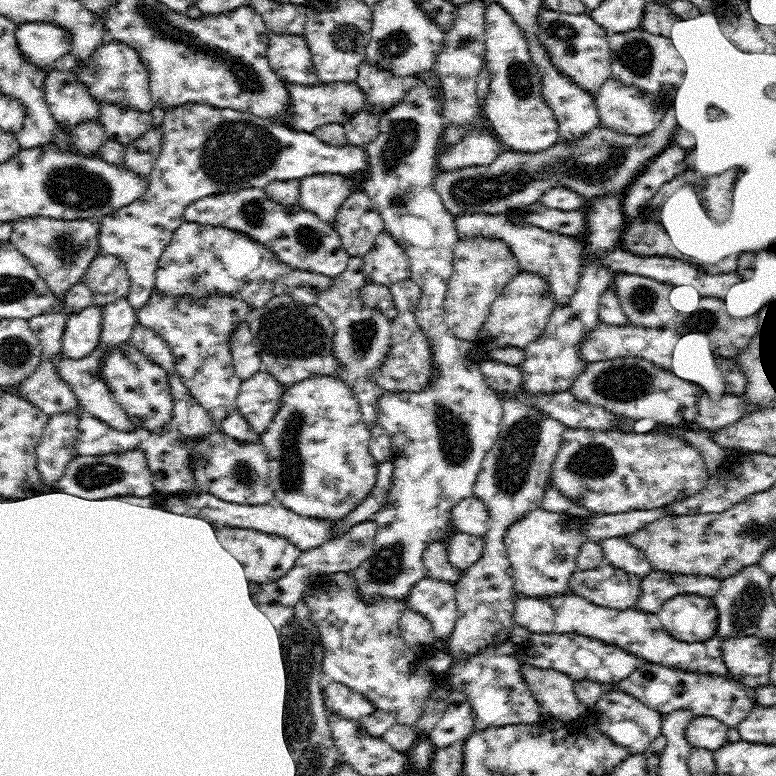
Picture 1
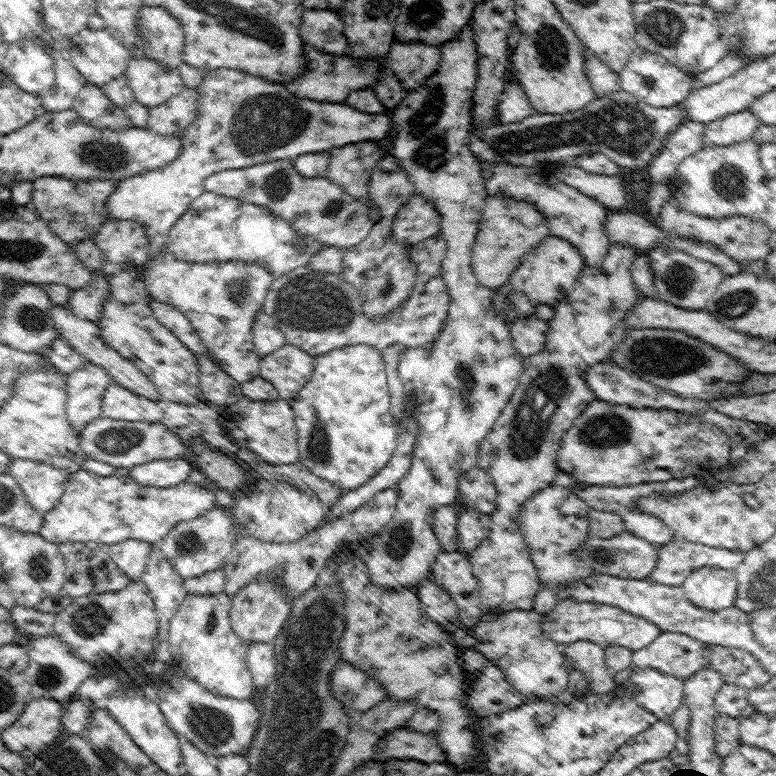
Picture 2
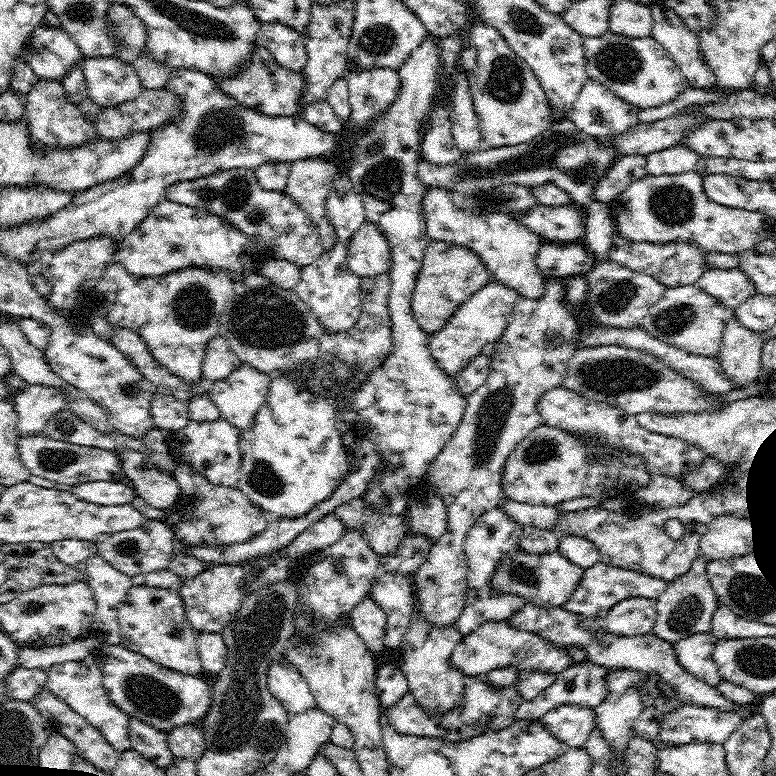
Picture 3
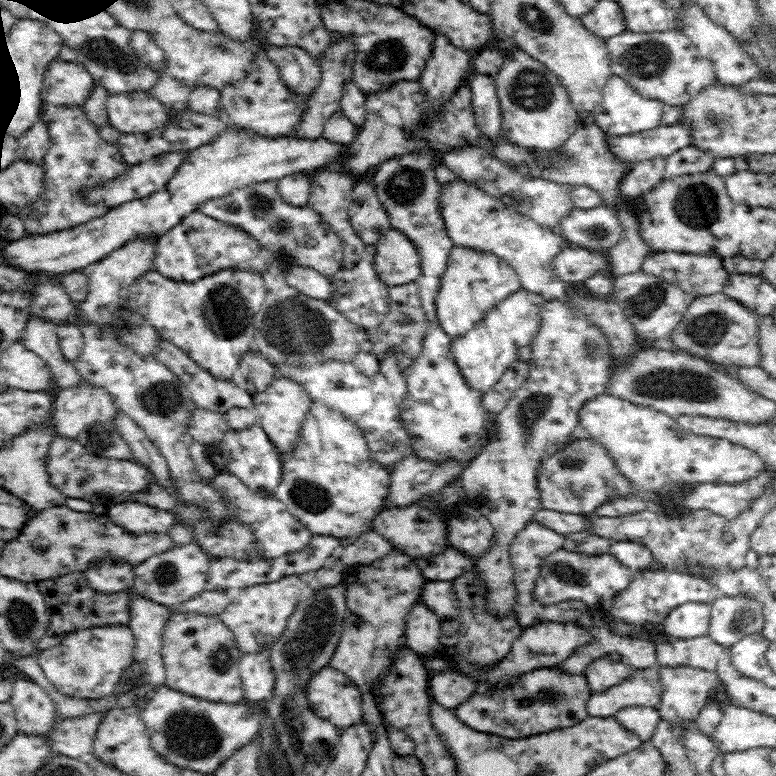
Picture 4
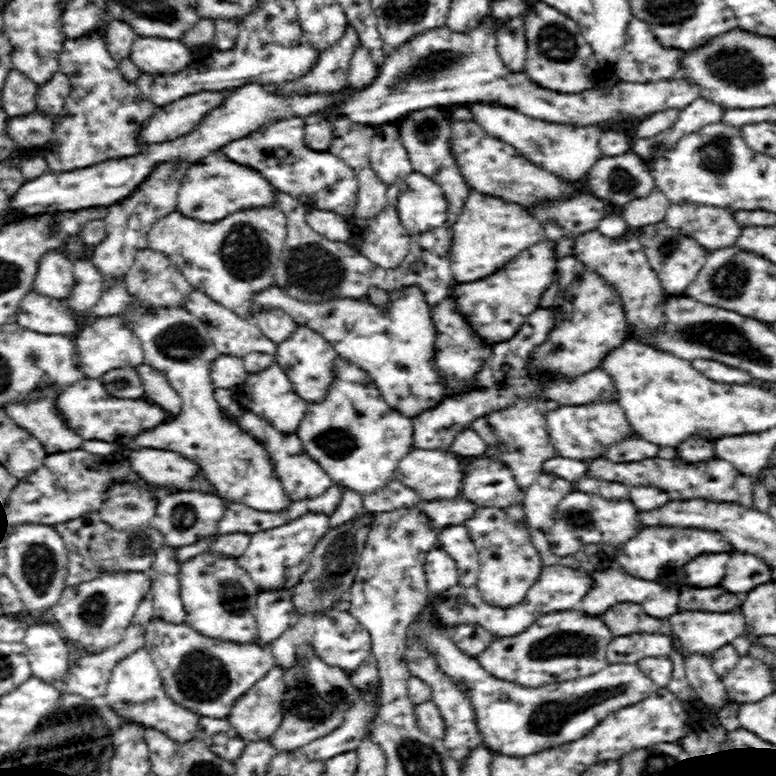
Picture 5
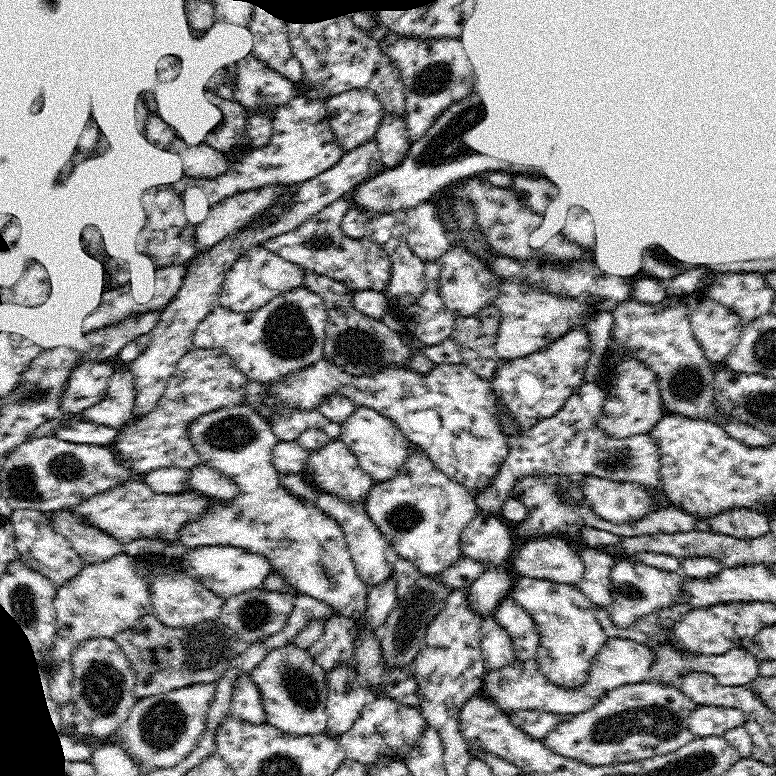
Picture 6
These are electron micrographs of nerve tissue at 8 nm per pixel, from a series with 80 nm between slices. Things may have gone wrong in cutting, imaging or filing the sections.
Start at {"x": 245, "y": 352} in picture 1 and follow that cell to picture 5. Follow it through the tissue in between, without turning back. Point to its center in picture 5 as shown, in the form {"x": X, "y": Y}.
{"x": 277, "y": 324}

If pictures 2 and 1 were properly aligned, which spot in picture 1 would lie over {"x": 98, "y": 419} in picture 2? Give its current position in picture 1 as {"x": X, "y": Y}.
{"x": 73, "y": 455}

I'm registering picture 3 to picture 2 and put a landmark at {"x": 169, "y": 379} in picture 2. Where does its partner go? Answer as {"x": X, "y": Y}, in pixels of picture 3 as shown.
{"x": 115, "y": 404}

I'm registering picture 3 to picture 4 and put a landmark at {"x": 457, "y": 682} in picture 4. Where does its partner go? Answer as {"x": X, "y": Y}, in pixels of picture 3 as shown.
{"x": 399, "y": 682}

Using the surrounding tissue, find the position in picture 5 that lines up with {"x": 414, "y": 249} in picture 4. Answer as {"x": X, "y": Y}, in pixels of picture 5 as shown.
{"x": 433, "y": 195}

